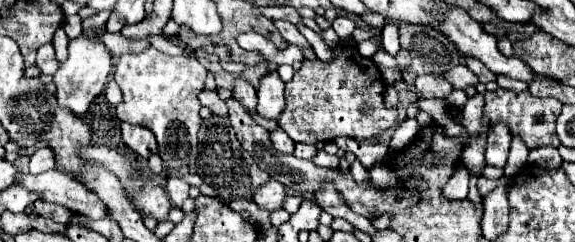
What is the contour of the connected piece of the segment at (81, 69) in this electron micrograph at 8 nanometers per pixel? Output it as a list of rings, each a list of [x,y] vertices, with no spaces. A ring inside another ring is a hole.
[[[87,30],[79,38],[71,40],[67,62],[63,62],[59,66],[59,70],[53,74],[53,82],[57,88],[55,96],[57,96],[59,106],[71,110],[75,116],[81,116],[87,112],[93,98],[105,88],[107,76],[111,72],[111,54],[107,52],[107,48],[101,42],[95,42],[93,36],[95,36],[95,32]]]

